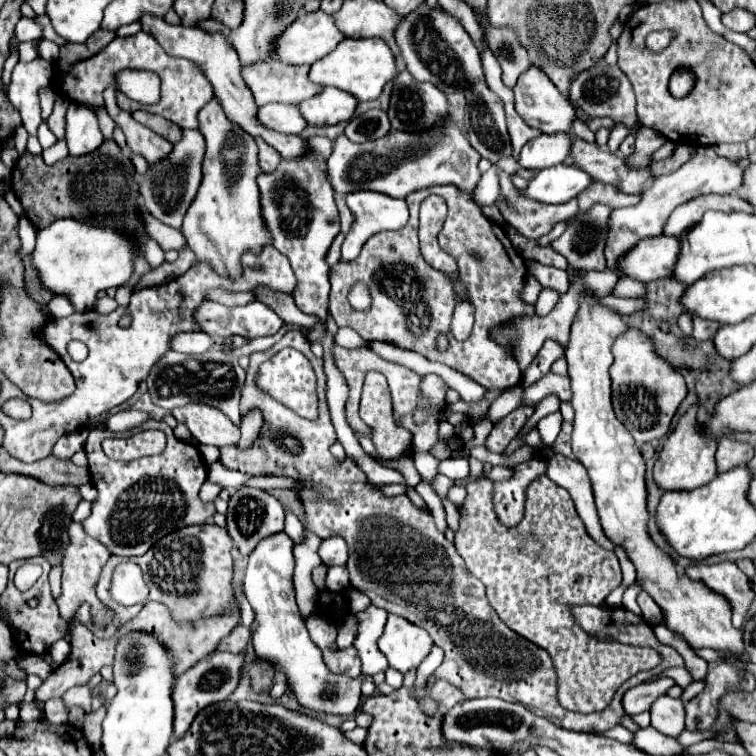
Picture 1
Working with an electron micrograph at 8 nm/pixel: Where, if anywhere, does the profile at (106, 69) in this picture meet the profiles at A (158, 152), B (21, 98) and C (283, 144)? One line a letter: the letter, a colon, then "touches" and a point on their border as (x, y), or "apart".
A: touches (119, 107)
B: touches (52, 78)
C: touches (181, 57)

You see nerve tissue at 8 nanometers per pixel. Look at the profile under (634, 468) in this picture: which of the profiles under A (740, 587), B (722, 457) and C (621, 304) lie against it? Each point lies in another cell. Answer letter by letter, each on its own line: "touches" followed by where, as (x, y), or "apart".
A: touches (719, 594)
B: apart
C: touches (610, 308)

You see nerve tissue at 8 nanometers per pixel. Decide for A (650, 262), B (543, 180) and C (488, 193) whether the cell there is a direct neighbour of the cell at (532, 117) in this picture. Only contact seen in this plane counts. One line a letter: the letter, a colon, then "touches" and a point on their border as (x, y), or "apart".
A: apart
B: apart
C: apart

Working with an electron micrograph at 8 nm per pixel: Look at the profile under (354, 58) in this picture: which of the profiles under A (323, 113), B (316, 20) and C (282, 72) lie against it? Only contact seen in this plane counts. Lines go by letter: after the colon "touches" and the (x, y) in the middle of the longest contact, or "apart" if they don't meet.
A: touches (343, 90)
B: touches (329, 52)
C: touches (312, 79)

